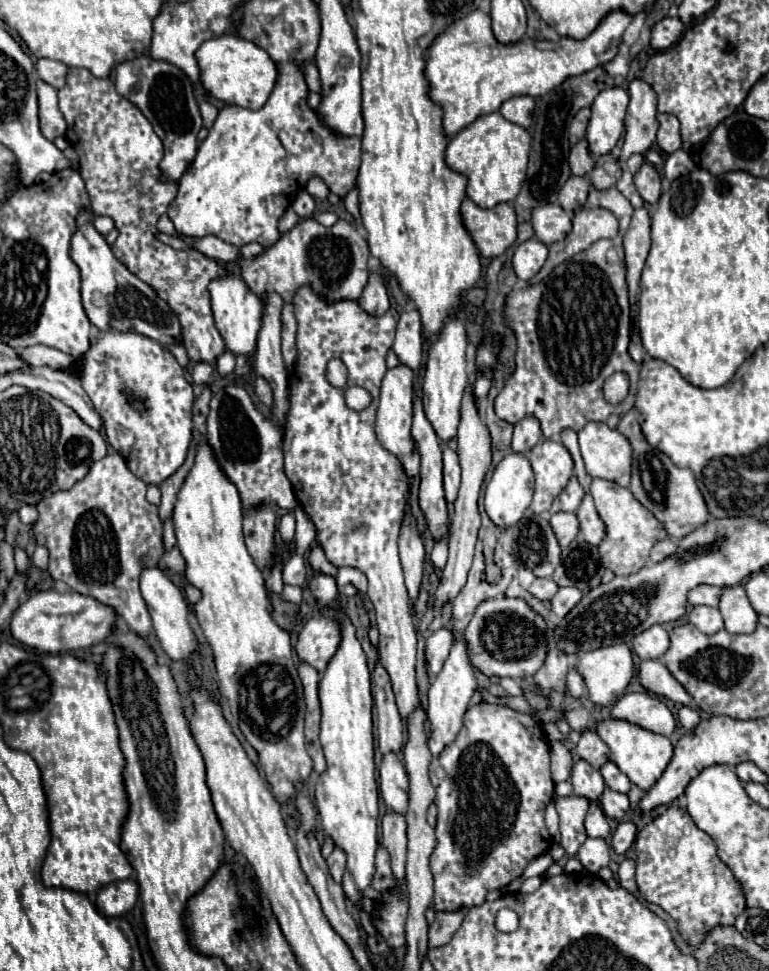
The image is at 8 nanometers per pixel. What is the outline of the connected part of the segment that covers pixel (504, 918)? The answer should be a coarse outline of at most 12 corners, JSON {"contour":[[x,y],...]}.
{"contour":[[499,911],[499,931],[515,931],[519,919],[513,911]]}

